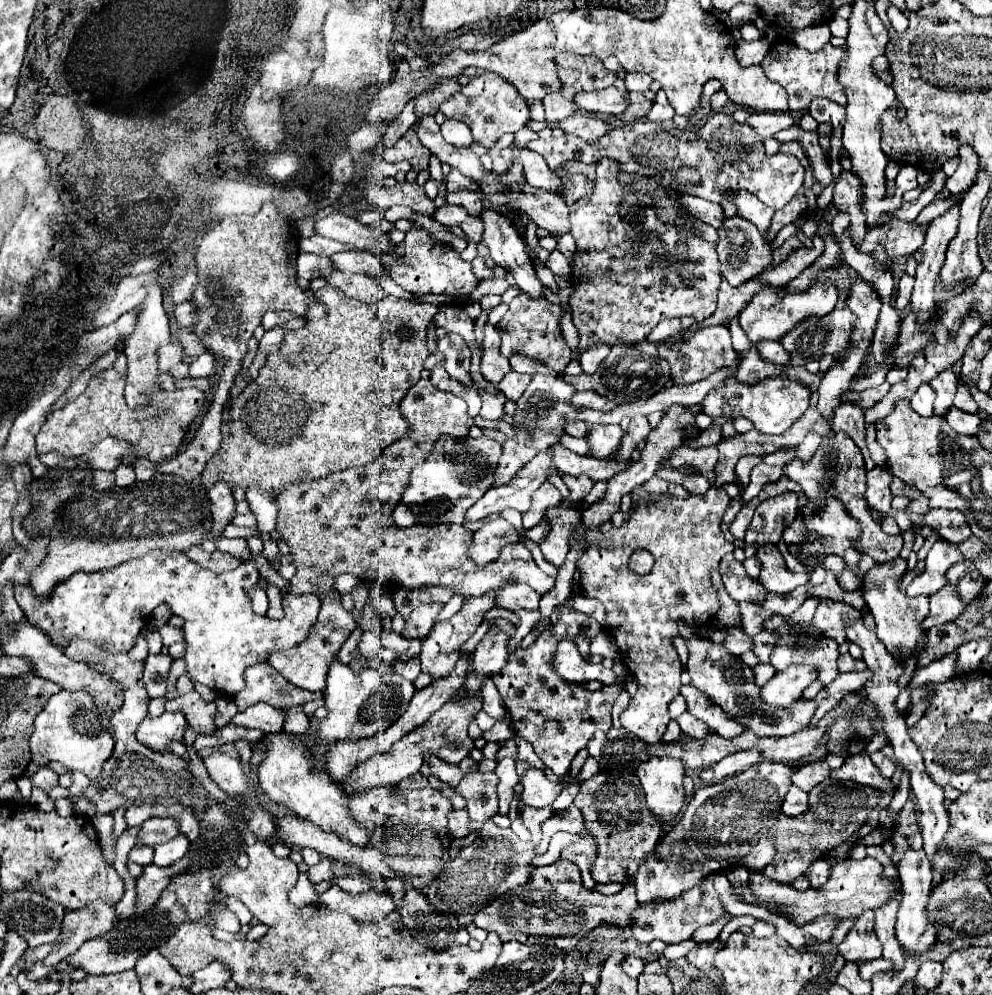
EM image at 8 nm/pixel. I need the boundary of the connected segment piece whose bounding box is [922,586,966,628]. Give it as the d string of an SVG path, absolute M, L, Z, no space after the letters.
M940 588L936 594L930 596L930 614L922 620L922 628L932 628L936 624L952 622L964 612L966 604L962 604L956 596L954 588Z

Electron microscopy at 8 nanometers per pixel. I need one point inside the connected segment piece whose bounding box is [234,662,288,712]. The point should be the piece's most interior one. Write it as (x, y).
(262, 682)

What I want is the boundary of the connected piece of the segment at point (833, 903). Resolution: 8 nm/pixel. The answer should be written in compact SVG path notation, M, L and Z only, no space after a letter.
M866 856L864 860L858 860L858 862L856 860L844 860L840 864L834 864L830 868L828 882L820 888L808 886L806 890L796 890L790 884L770 880L762 874L752 874L748 878L746 888L752 892L756 904L760 904L760 906L764 906L764 908L768 908L776 914L786 916L796 926L802 926L802 924L822 916L822 914L834 914L838 918L838 922L844 922L850 916L858 918L864 910L876 910L876 908L884 906L886 902L890 902L892 898L900 896L900 882L886 878L884 866L870 856Z

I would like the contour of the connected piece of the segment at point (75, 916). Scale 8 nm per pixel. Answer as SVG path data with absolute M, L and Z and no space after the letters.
M92 902L90 908L86 908L86 910L66 912L64 940L62 940L60 948L52 950L46 956L44 964L46 966L58 964L60 960L64 960L72 952L76 952L82 946L82 942L108 932L112 928L114 920L116 920L116 904L106 904L106 902Z

